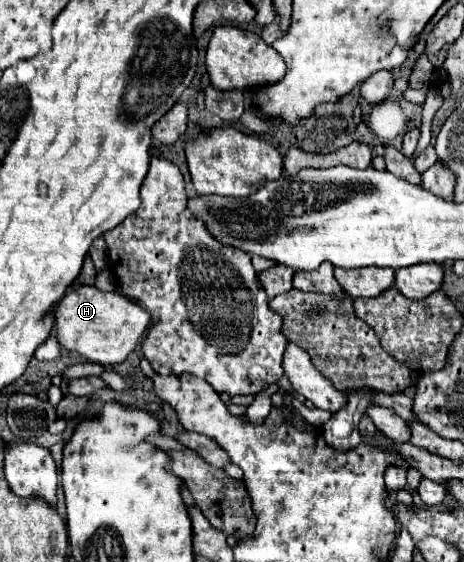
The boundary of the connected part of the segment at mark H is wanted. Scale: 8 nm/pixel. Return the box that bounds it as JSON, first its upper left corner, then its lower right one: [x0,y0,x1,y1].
[54,286,152,364]

